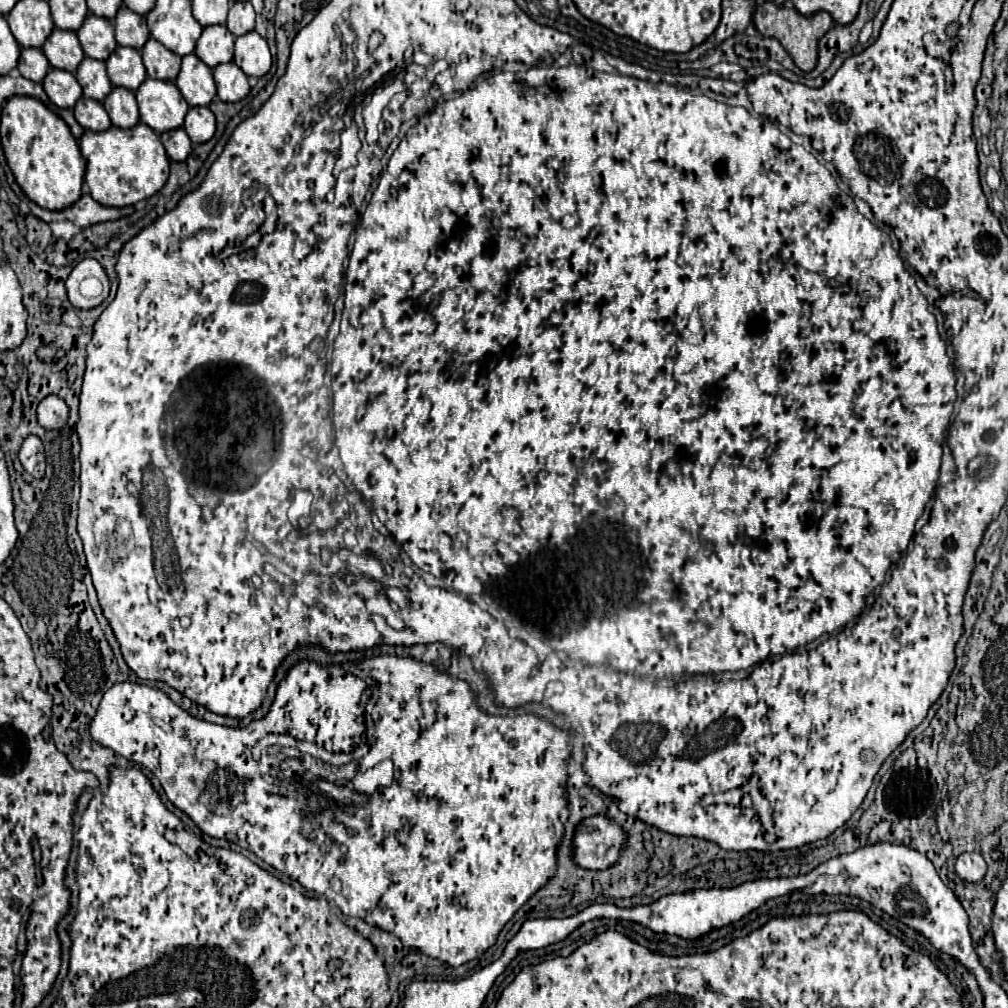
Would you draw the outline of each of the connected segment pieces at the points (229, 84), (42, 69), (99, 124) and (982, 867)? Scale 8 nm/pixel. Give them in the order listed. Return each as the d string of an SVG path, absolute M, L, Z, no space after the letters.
M218 64L214 68L214 80L218 88L218 98L222 102L240 102L250 94L248 76L234 64Z
M24 48L18 60L18 70L24 78L32 82L42 82L42 78L46 78L50 70L50 62L40 48Z
M82 96L76 106L74 106L74 116L78 120L78 124L84 130L92 130L92 132L104 132L112 126L110 116L106 114L104 106L96 100L90 100L86 96Z
M960 854L956 858L956 872L966 882L978 882L986 874L986 862L982 854Z

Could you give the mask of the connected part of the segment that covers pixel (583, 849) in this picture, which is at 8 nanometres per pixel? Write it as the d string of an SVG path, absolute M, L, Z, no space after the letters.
M600 814L590 816L576 828L574 860L578 866L588 870L606 870L618 862L622 846L626 846L622 826Z

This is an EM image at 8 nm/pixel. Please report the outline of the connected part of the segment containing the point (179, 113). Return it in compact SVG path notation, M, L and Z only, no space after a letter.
M152 78L144 80L136 90L136 100L140 106L140 122L156 134L182 128L182 118L186 118L186 110L190 108L174 82Z

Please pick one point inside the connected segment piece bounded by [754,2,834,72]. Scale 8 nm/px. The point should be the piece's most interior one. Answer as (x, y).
(799, 36)

